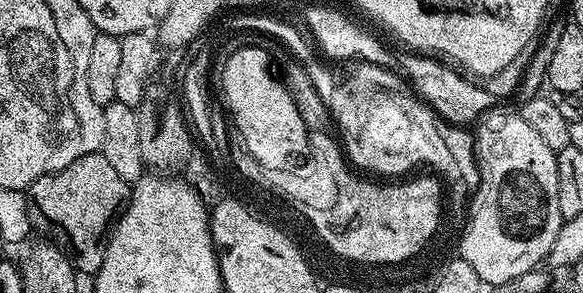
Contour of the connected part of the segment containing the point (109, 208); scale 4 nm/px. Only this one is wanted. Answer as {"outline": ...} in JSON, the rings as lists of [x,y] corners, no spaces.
{"outline":[[[99,152],[80,156],[80,160],[72,160],[68,168],[60,168],[60,172],[52,172],[40,176],[28,187],[30,200],[30,216],[35,227],[43,230],[45,237],[53,242],[59,250],[66,254],[66,258],[79,275],[97,274],[100,264],[104,264],[104,252],[108,235],[112,229],[112,223],[119,217],[120,211],[128,201],[128,184],[115,171],[105,156]]]}

